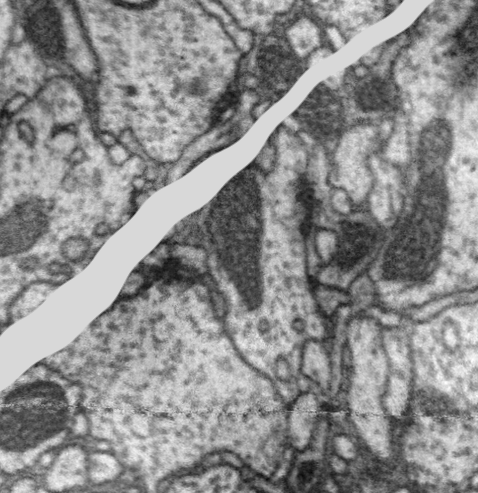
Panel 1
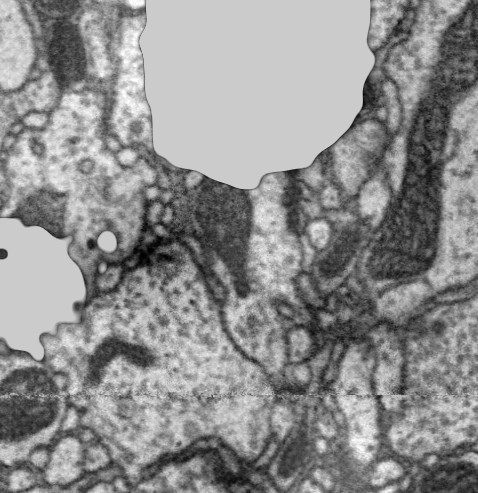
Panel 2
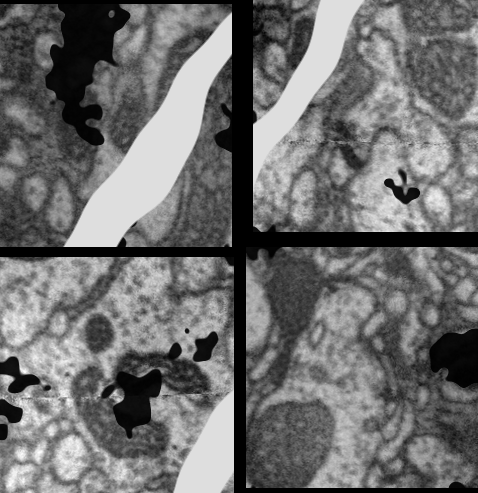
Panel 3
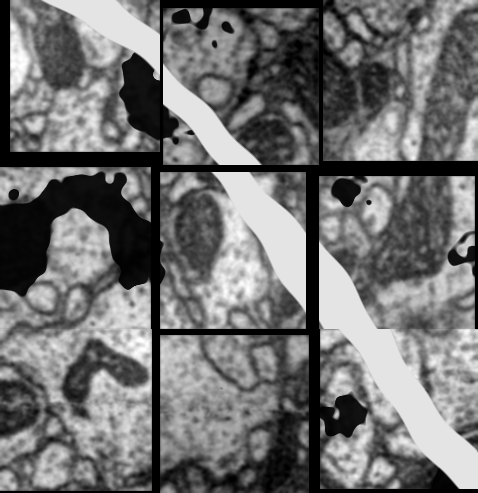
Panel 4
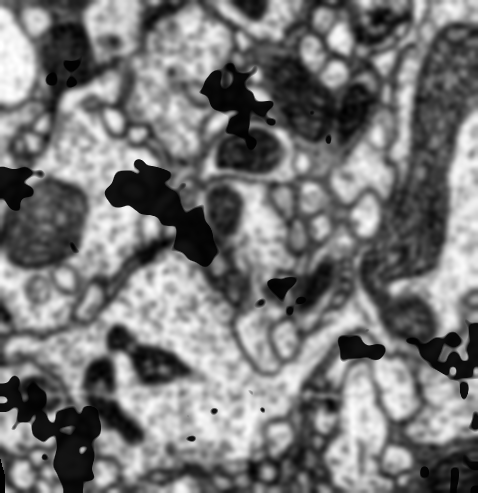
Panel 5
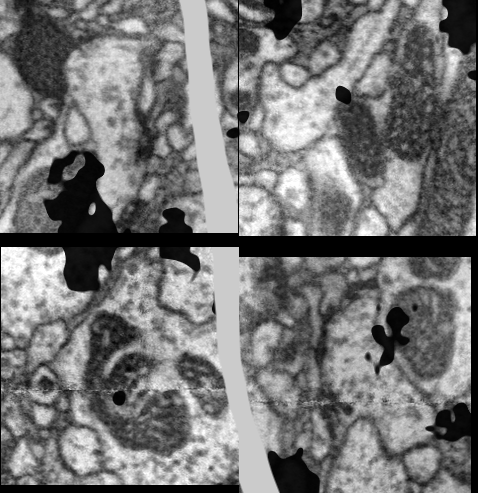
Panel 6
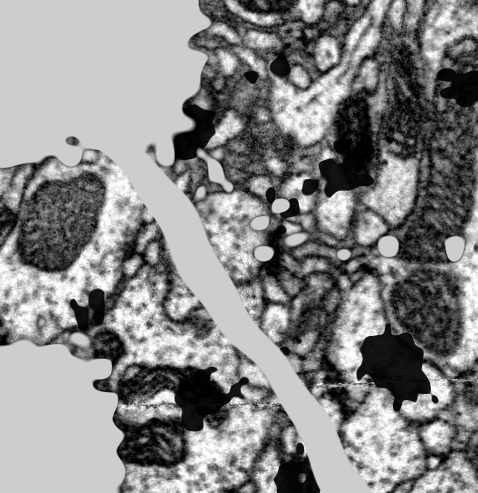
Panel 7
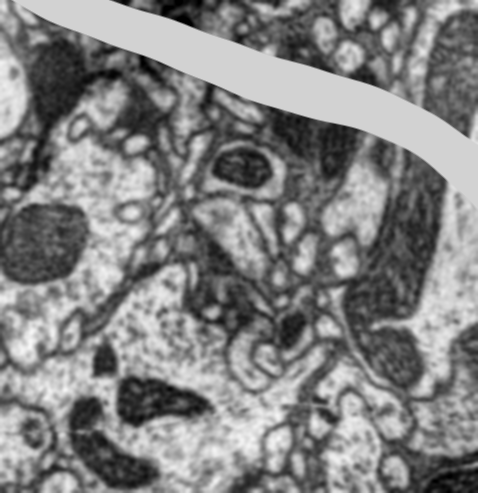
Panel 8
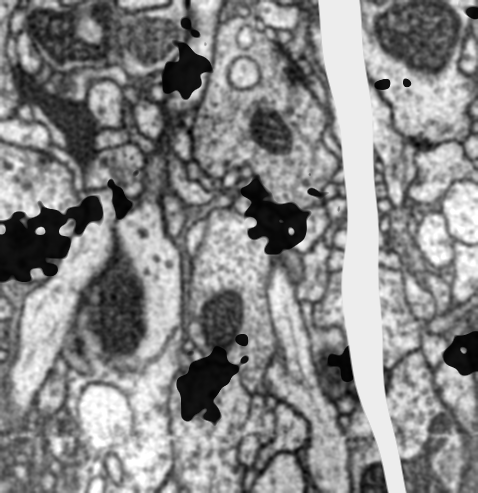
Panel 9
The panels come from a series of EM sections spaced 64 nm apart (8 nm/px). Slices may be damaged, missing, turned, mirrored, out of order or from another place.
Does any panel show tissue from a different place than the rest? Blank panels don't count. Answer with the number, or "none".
9

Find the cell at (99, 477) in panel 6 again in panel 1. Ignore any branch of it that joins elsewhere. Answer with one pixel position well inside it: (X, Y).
(106, 467)

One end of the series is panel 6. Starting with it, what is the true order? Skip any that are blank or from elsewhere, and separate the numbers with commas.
6, 7, 3, 8, 5, 4, 2, 1

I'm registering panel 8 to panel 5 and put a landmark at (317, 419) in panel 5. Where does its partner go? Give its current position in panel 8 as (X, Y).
(315, 423)

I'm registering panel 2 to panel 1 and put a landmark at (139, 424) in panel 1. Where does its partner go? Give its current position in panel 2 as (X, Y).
(125, 408)

